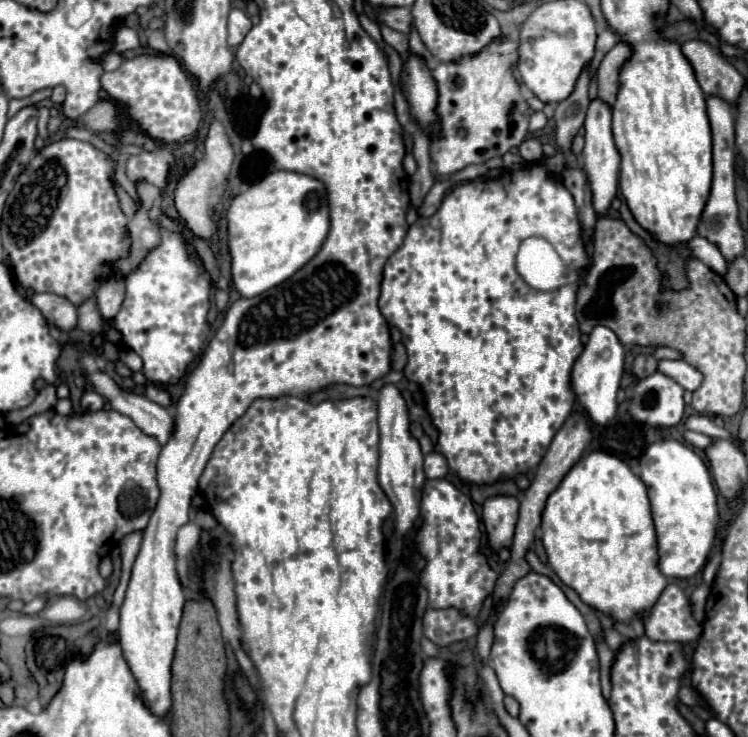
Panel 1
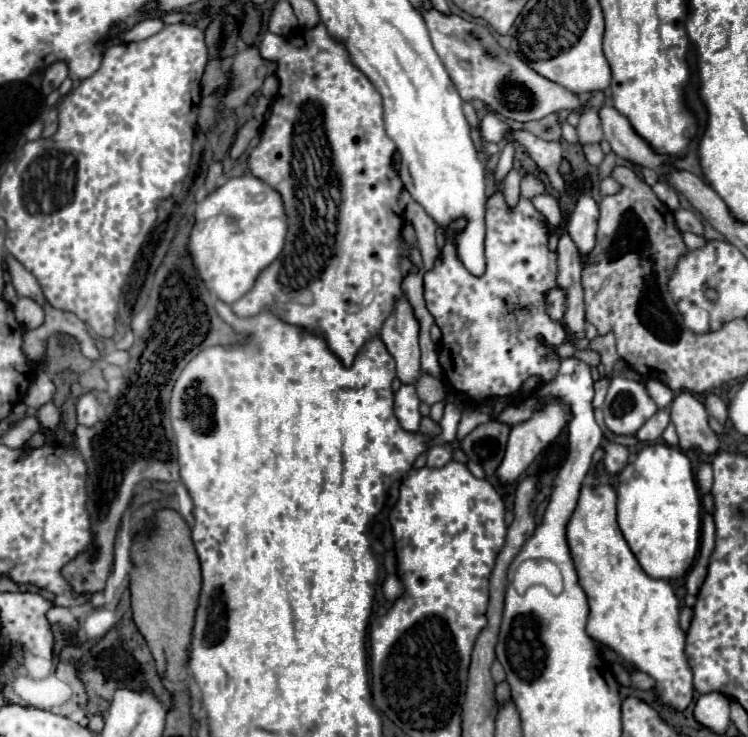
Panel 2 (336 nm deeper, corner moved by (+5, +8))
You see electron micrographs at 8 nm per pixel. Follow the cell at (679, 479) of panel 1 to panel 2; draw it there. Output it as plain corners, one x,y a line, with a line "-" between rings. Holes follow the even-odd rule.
656,442
646,446
618,476
618,524
644,572
672,580
684,576
700,546
700,494
684,452

